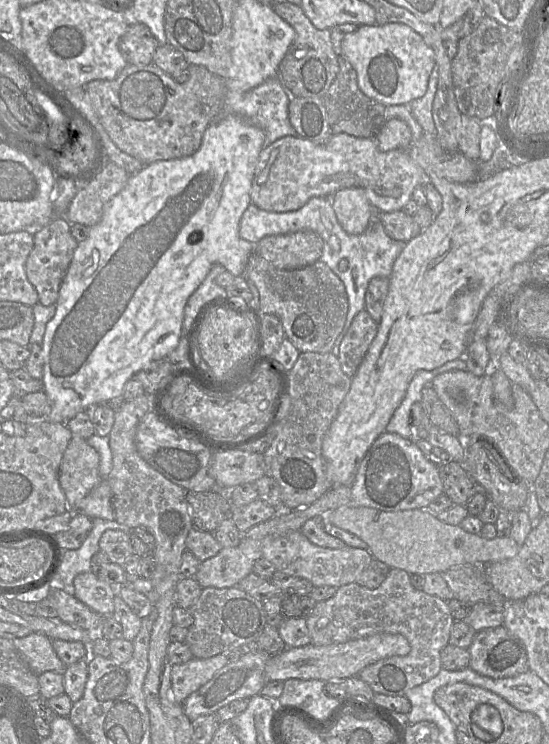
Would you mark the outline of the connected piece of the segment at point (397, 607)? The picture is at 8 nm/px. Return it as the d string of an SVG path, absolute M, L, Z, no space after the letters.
M390 568L386 579L375 589L368 589L356 582L337 588L333 597L317 602L306 618L310 644L316 646L340 644L378 633L403 635L410 644L410 652L407 655L378 660L363 668L357 675L371 687L374 694L388 696L405 696L408 690L430 680L439 673L442 668L440 652L449 643L453 623L454 619L447 601L414 588L410 583L410 574L398 568Z

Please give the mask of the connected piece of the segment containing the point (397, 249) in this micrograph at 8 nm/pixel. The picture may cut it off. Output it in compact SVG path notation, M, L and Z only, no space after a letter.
M327 196L313 197L302 208L281 213L263 211L251 204L242 216L239 234L242 239L255 246L264 237L299 231L312 231L322 238L323 252L320 261L338 276L346 289L348 296L347 318L331 350L338 357L341 341L353 319L365 309L365 294L370 280L374 277L390 277L394 263L407 242L392 239L375 216L374 222L361 235L346 233L336 218L331 197Z

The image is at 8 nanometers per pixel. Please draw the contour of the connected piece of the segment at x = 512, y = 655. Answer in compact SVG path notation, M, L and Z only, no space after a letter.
M503 625L477 632L468 650L468 667L483 676L508 678L529 670L523 643Z

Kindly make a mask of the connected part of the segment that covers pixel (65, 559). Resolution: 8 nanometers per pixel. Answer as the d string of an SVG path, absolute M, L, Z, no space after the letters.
M93 519L93 526L78 549L63 550L61 564L59 566L59 588L74 595L74 578L83 572L91 570L91 559L99 551L99 540L108 529L122 532L133 532L133 529L118 523L116 520Z

